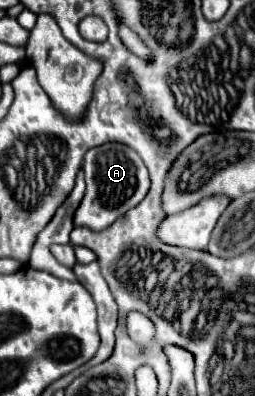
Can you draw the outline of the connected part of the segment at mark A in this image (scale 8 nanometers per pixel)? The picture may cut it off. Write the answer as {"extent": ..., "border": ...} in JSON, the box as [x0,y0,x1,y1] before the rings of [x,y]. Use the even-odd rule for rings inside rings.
{"extent":[75,143,149,231],"border":[[[107,143],[85,153],[83,161],[87,191],[75,213],[75,225],[93,231],[103,231],[115,223],[125,211],[133,209],[149,191],[149,173],[139,155],[121,143]]]}

